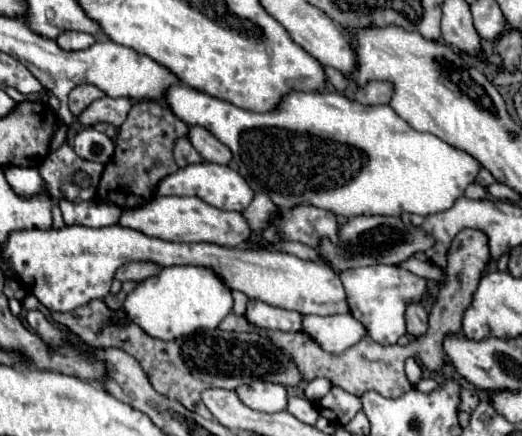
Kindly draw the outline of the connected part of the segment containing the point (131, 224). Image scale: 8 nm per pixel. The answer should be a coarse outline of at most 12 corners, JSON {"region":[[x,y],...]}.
{"region":[[154,197],[118,225],[148,237],[240,247],[242,213],[200,197]]}

